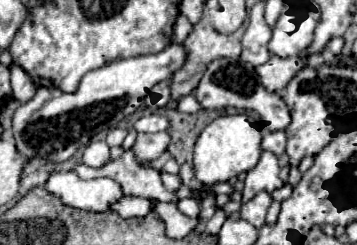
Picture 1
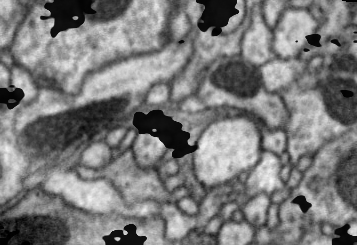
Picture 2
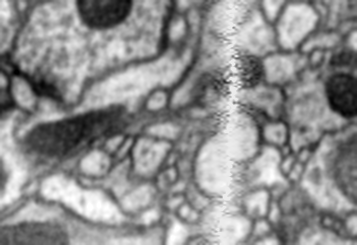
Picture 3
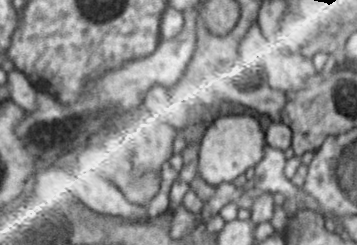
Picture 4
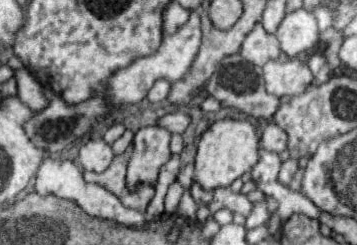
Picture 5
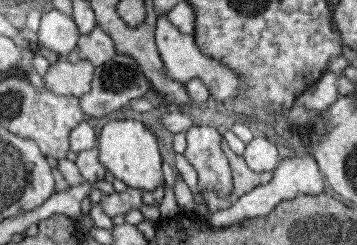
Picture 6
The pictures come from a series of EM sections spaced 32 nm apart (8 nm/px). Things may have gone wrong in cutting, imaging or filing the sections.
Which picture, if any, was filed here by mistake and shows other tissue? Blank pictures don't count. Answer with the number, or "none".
none

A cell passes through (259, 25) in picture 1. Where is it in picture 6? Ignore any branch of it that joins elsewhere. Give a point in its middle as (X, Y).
(96, 48)

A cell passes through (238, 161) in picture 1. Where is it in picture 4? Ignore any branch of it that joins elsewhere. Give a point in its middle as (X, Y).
(234, 142)

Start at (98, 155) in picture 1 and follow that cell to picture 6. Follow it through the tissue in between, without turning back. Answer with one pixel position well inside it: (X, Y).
(260, 155)

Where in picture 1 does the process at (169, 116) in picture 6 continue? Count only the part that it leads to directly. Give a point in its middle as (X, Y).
(155, 123)

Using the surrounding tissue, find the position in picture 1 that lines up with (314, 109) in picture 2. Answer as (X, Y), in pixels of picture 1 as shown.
(314, 109)

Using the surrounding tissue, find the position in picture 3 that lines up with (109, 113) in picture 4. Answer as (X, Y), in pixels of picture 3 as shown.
(112, 116)

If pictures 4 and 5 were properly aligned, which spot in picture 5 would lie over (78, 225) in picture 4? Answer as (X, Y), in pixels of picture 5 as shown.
(74, 229)

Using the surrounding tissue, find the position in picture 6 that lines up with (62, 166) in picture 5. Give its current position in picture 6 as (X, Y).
(294, 166)

